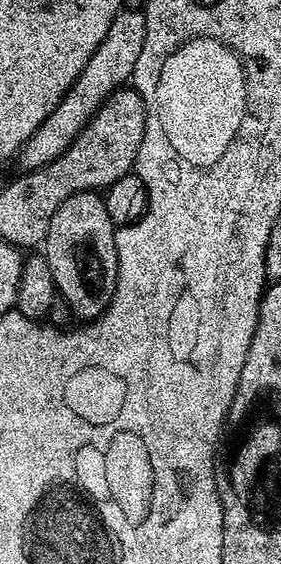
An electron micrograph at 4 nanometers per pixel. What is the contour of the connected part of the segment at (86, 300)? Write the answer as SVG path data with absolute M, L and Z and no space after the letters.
M98 192L78 193L49 219L49 231L41 246L41 256L49 263L58 296L71 304L80 322L94 321L106 311L117 287L117 226L109 219L106 200Z

